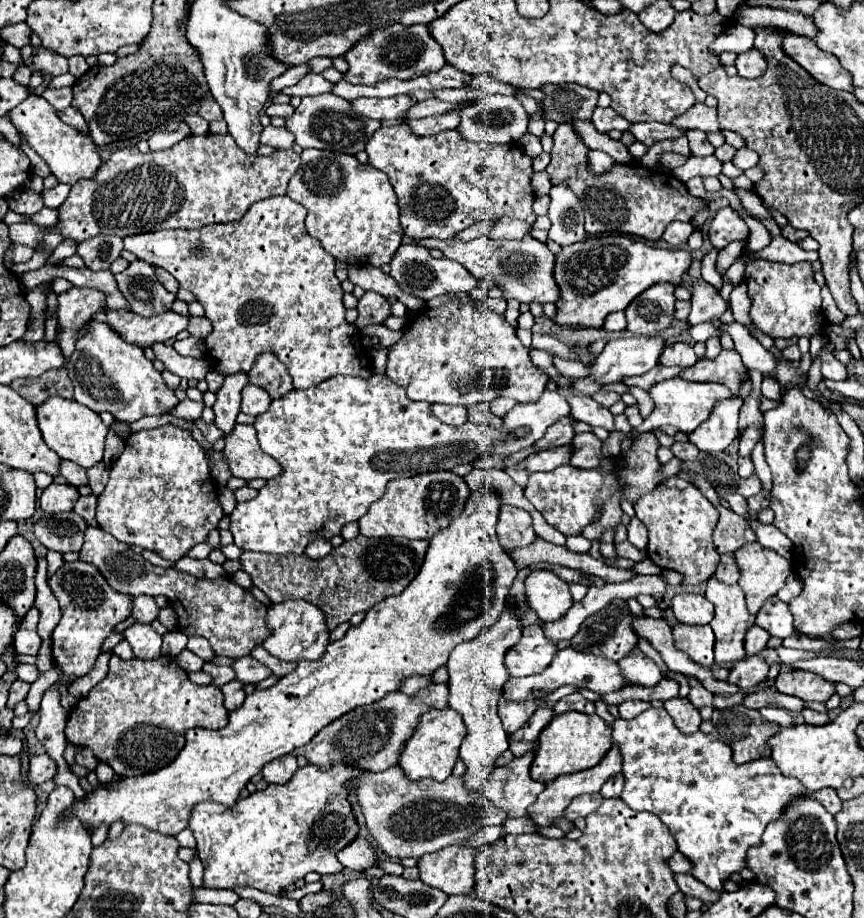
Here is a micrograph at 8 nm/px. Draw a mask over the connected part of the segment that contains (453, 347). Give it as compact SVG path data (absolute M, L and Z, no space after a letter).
M458 298L444 302L440 308L428 308L416 314L408 326L404 328L402 338L390 346L386 374L400 386L406 388L410 400L424 400L430 404L458 404L470 406L478 402L490 402L498 396L510 396L516 402L538 400L538 396L546 388L546 374L530 362L530 350L522 346L516 336L516 328L512 328L502 314L496 314L486 304L460 302Z

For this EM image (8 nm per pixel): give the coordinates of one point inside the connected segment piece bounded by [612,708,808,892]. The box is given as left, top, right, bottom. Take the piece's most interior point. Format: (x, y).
(716, 809)

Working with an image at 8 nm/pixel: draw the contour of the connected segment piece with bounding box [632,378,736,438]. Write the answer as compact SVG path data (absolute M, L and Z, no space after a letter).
M670 378L670 380L664 380L664 382L658 382L654 384L648 394L652 396L652 400L656 402L656 408L654 412L644 420L644 424L640 428L634 428L632 430L632 438L636 434L644 434L644 432L650 432L652 428L660 428L660 426L666 426L666 424L672 424L676 426L678 430L682 430L684 434L690 434L694 432L712 412L714 404L718 400L728 400L728 398L736 398L726 386L722 384L698 384L698 382L688 382L688 380L682 380L682 378Z

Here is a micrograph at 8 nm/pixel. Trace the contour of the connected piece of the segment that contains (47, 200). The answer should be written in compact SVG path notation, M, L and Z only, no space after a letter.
M58 184L58 186L54 186L52 190L44 190L44 192L42 192L44 204L50 206L50 208L58 208L58 206L66 200L68 192L70 192L70 186L68 186L68 184Z

